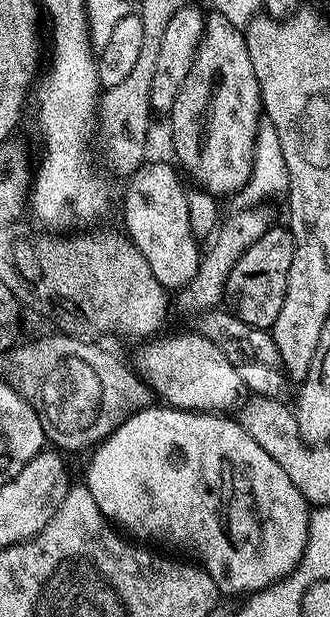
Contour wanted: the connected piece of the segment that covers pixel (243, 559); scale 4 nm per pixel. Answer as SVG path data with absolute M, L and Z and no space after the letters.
M169 406L141 408L133 416L128 417L108 439L97 445L89 456L90 465L86 468L84 483L92 494L92 498L96 498L96 506L100 506L100 510L107 520L117 525L123 533L129 534L135 541L149 542L154 545L163 540L164 543L175 544L176 547L183 548L186 552L195 552L199 556L197 559L200 561L201 567L206 569L212 582L216 582L218 591L223 597L238 596L241 592L253 594L262 588L269 588L276 581L283 580L289 572L293 572L302 560L306 543L310 537L311 505L307 503L302 493L297 492L295 483L288 478L288 474L284 474L284 470L280 470L280 465L252 439L252 434L244 431L238 425L237 419L231 418L229 415L212 412L185 412Z

